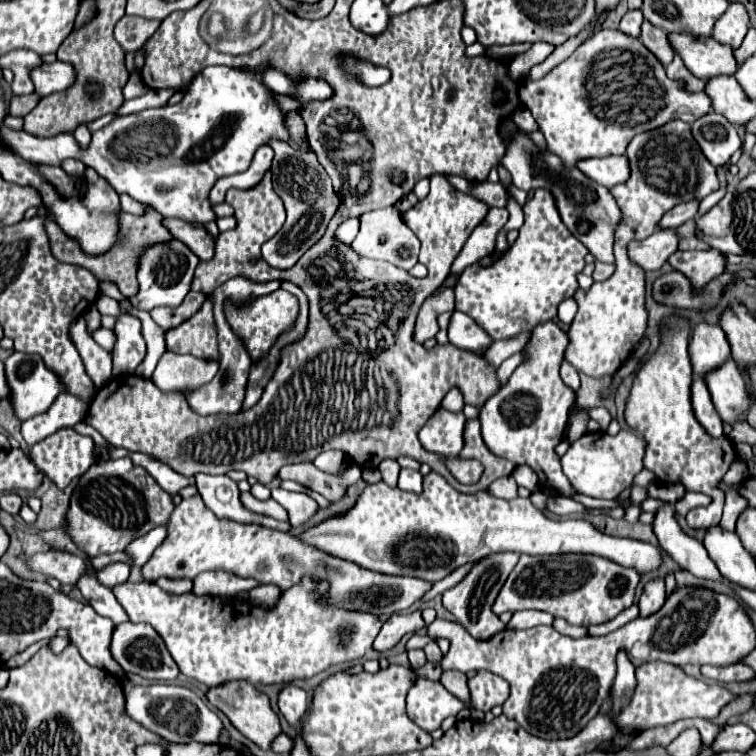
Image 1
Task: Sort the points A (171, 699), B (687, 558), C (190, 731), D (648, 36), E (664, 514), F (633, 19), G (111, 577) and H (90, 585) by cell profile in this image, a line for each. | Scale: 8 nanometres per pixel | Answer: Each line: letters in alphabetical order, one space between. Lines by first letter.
A C
B E
D
F
G
H

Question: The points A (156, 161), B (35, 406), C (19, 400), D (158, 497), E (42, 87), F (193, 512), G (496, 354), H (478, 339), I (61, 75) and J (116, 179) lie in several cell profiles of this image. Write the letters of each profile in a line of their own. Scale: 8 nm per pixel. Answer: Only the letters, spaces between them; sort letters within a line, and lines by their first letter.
A J
B C
D
E I
F
G
H

